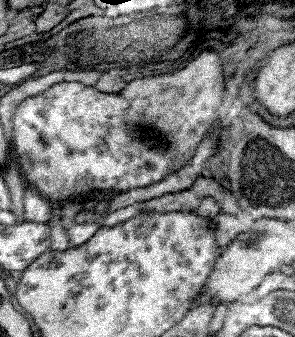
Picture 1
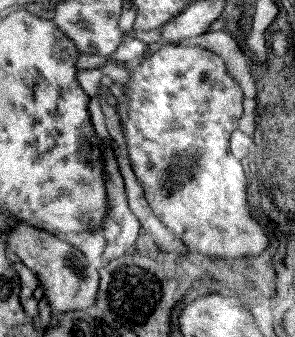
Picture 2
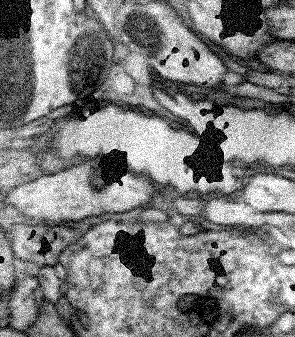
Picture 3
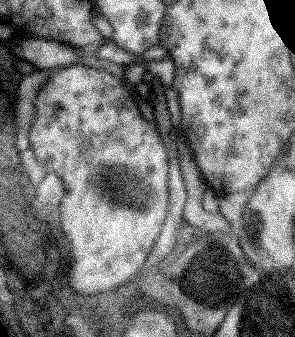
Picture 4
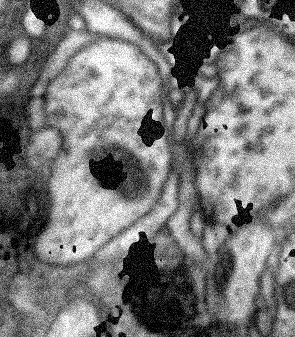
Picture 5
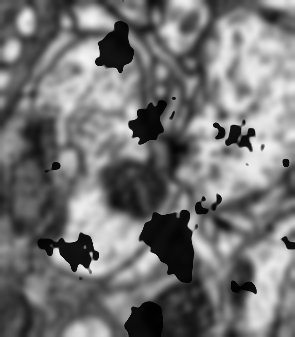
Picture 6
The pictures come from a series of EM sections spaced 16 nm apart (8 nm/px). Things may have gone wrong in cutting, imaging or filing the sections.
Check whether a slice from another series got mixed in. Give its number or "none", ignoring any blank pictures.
3

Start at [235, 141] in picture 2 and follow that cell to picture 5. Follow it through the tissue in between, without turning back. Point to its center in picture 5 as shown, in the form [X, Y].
[47, 143]

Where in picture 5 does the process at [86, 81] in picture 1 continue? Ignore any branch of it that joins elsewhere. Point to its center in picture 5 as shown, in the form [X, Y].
[36, 119]

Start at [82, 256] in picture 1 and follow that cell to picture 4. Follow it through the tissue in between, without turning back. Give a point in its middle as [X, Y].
[239, 91]

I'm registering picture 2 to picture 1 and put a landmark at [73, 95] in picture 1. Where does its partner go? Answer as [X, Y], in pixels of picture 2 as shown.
[226, 107]

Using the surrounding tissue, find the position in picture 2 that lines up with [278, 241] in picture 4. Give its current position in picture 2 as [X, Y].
[60, 287]

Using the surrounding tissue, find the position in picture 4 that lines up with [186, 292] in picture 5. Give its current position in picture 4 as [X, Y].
[225, 262]

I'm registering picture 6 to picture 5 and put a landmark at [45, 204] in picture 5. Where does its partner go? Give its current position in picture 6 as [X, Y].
[61, 218]

